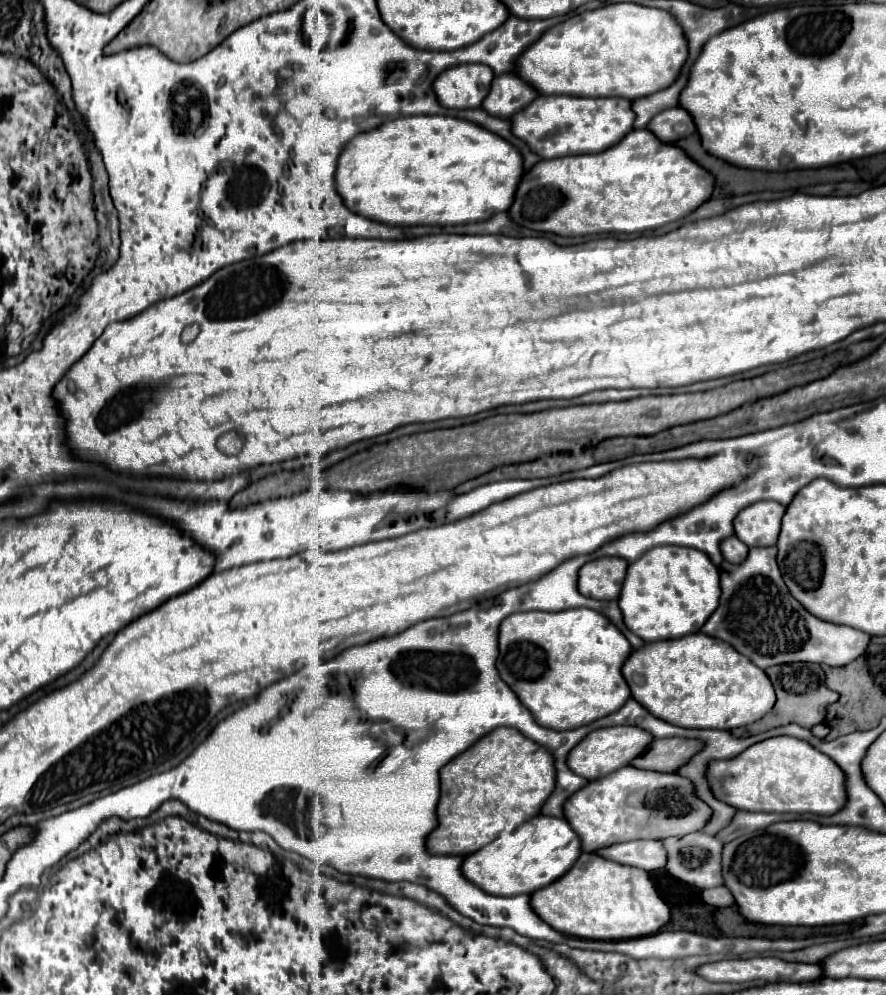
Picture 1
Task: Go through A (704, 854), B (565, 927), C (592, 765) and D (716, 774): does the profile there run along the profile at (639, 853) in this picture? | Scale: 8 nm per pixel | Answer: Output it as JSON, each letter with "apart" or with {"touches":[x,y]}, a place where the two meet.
{"A":{"touches":[666,854]},"B":{"touches":[623,863]},"C":"apart","D":"apart"}

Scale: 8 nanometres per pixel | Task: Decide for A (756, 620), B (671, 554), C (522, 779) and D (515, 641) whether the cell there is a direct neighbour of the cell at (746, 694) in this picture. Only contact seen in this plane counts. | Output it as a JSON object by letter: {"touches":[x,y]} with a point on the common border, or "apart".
{"A":{"touches":[734,648]},"B":{"touches":[673,638]},"C":"apart","D":{"touches":[623,674]}}

